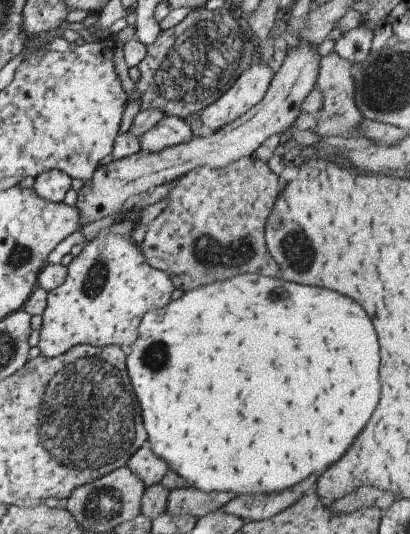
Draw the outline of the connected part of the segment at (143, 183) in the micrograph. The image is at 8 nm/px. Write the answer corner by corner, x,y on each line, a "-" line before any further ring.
298,39
297,45
289,47
286,51
262,99
246,113
215,132
199,132
186,143
155,152
138,150
135,154
98,166
90,179
77,191
74,207
78,212
80,227
101,217
118,214
128,197
140,195
156,185
172,184
181,175
197,167
223,170
229,163
252,155
271,135
280,135
286,131
301,112
303,99
315,87
320,61
316,48
307,39

